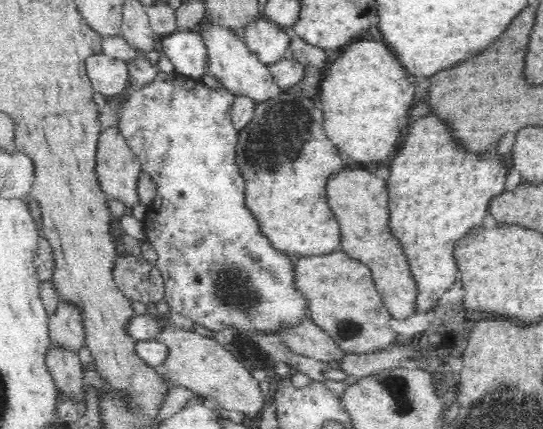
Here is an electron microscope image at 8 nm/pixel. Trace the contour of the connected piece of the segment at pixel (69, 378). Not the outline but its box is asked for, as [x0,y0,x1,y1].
[47,344,86,404]

